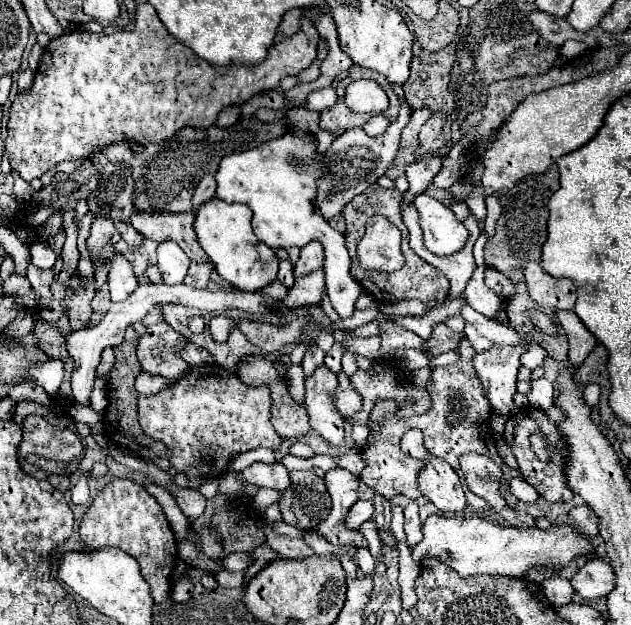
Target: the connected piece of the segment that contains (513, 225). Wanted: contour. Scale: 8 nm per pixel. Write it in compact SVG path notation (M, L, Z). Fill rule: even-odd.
M550 165L546 173L542 175L528 175L526 179L520 179L516 187L512 187L504 199L502 199L502 215L496 221L496 233L488 239L484 249L484 259L488 267L498 269L504 273L514 285L516 295L506 301L506 313L510 315L510 323L514 323L516 329L524 329L532 333L532 321L526 315L528 309L538 309L538 303L526 295L526 281L524 281L524 267L528 261L540 261L540 251L546 241L546 223L548 223L548 199L558 189L558 169L556 165Z

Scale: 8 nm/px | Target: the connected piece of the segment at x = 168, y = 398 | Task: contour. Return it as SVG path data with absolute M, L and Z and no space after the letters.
M214 363L188 369L172 389L152 397L140 395L138 421L148 437L172 449L170 463L190 477L192 489L198 489L202 477L222 475L234 453L256 447L278 449L282 443L270 425L268 387L246 387L234 373Z

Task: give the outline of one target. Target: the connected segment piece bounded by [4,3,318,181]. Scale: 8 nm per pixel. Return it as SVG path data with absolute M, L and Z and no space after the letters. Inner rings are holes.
M136 3L136 23L134 23L134 29L132 31L118 31L118 33L112 33L112 35L106 35L106 33L88 33L88 31L72 31L72 33L62 33L60 37L56 37L56 39L50 41L50 45L42 53L40 67L36 71L36 77L34 77L32 87L28 89L28 93L24 97L18 95L14 99L14 103L12 103L10 119L8 119L8 137L6 137L6 143L4 143L4 153L10 157L12 169L18 169L20 175L22 175L22 179L32 181L36 177L42 177L48 169L52 169L54 165L58 165L62 161L70 161L70 159L78 159L78 157L84 157L86 159L86 157L90 157L94 153L104 151L104 147L108 147L112 143L120 143L120 141L140 143L140 145L164 143L166 139L170 139L172 135L176 135L184 127L202 127L202 129L212 127L212 125L216 125L216 119L218 119L218 115L220 115L222 109L234 107L234 105L236 107L242 107L254 95L260 95L260 93L268 93L268 91L278 89L282 77L286 77L286 75L298 75L300 71L304 71L306 67L310 67L310 63L316 59L316 45L318 45L318 31L316 31L316 27L314 27L314 23L310 19L302 17L302 29L298 33L294 33L292 37L288 37L286 41L282 41L278 45L272 45L268 49L268 57L260 65L230 65L230 67L222 69L222 67L216 67L216 65L206 63L204 59L198 59L188 47L184 47L182 43L174 41L174 37L168 35L166 27L158 19L158 15L156 15L156 11L154 11L154 7L150 3Z

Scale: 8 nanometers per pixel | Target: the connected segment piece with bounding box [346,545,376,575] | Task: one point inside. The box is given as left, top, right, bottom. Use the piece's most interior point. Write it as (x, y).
(367, 561)

